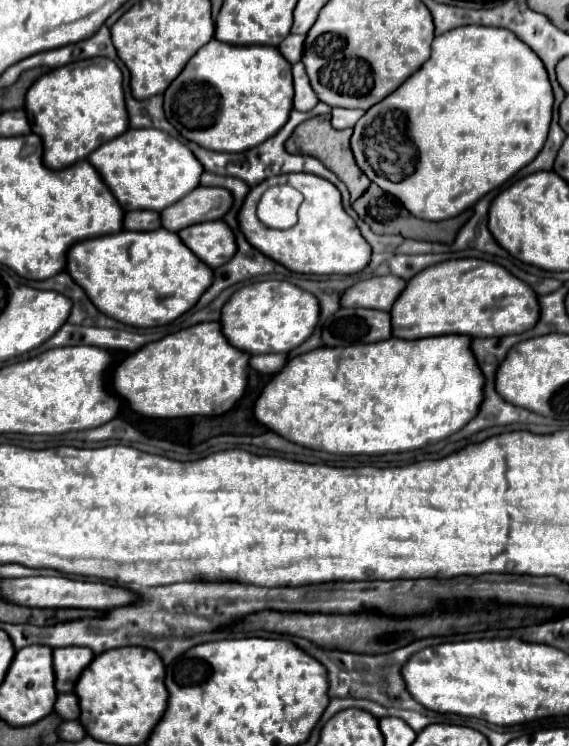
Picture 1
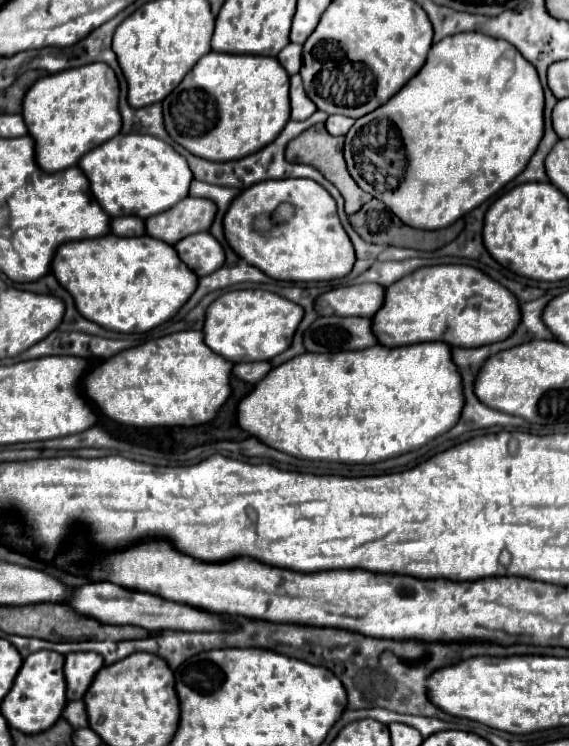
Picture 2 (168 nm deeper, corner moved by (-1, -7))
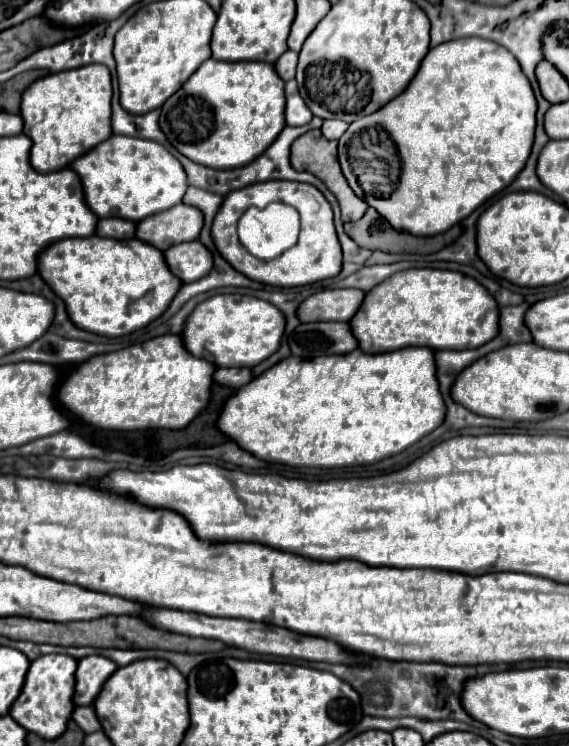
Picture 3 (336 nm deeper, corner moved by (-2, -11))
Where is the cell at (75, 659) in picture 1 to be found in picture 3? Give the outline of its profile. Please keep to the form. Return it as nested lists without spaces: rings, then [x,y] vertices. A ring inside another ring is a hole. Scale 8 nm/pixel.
[[[90,655],[78,661],[76,669],[76,705],[92,705],[96,695],[100,693],[106,679],[118,669],[118,665],[102,655]]]

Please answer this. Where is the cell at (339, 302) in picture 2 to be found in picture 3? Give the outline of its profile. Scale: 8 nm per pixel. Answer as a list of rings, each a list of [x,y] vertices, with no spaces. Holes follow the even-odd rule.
[[[332,289],[322,291],[316,295],[310,295],[302,305],[298,307],[298,317],[302,323],[310,323],[314,319],[338,319],[338,321],[350,321],[358,307],[362,305],[364,291],[354,289]]]

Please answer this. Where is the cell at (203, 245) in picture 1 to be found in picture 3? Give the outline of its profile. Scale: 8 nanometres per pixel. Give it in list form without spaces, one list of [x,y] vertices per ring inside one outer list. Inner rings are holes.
[[[200,241],[178,243],[168,251],[164,251],[164,257],[170,271],[184,283],[202,279],[202,275],[206,275],[206,271],[214,267],[212,253]]]

